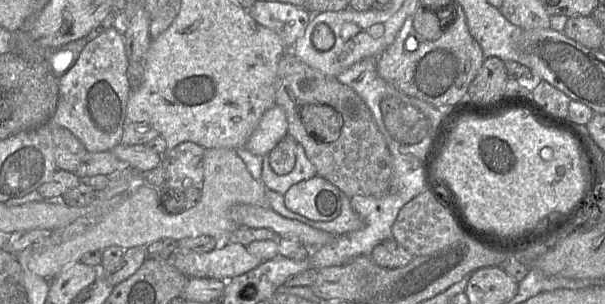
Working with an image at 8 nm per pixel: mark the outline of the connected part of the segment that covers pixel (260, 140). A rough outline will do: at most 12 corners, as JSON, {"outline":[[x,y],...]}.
{"outline":[[277,104],[261,117],[245,144],[264,157],[288,134]]}

